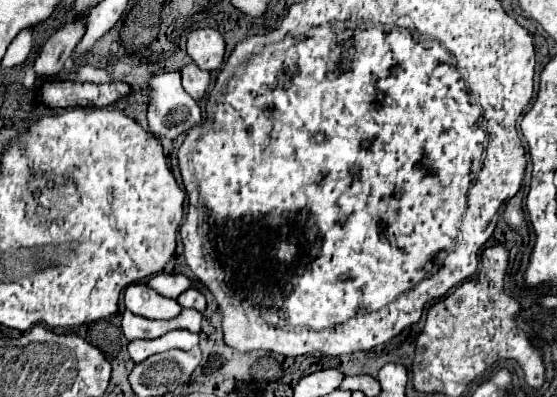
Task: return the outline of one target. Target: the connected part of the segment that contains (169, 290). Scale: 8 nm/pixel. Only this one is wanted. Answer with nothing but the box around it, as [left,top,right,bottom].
[148,273,192,299]

